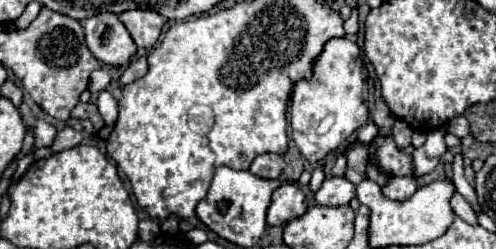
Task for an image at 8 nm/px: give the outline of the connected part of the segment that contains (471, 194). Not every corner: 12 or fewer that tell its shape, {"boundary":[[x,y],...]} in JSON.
{"boundary":[[454,154],[454,186],[478,212],[476,192],[464,178],[462,154]]}

